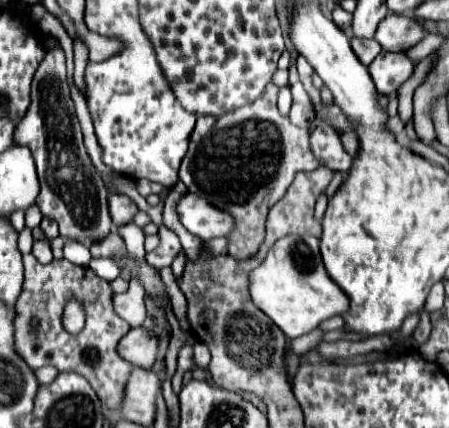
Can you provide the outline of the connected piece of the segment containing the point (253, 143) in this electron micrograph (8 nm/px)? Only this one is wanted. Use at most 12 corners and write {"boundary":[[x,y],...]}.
{"boundary":[[275,84],[231,116],[199,116],[179,180],[233,216],[249,258],[299,170],[309,130]]}

